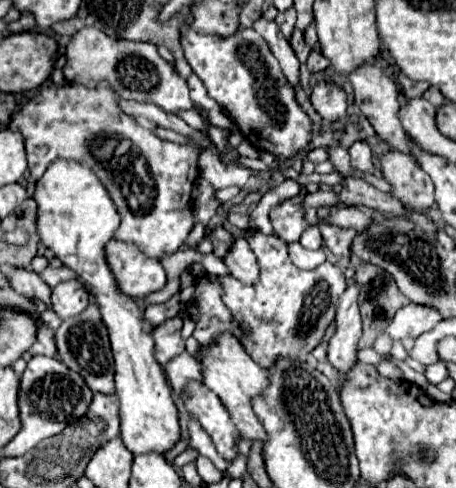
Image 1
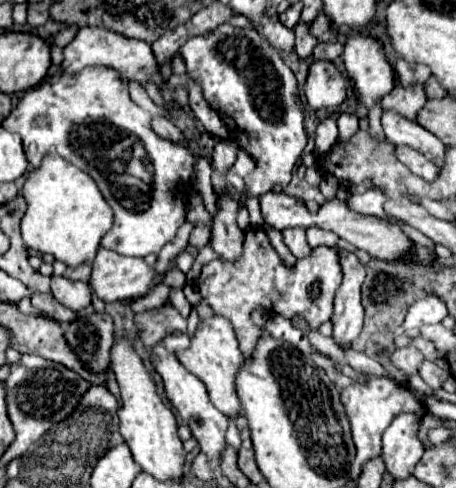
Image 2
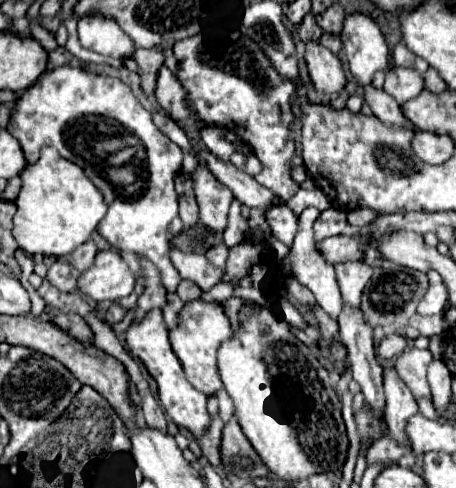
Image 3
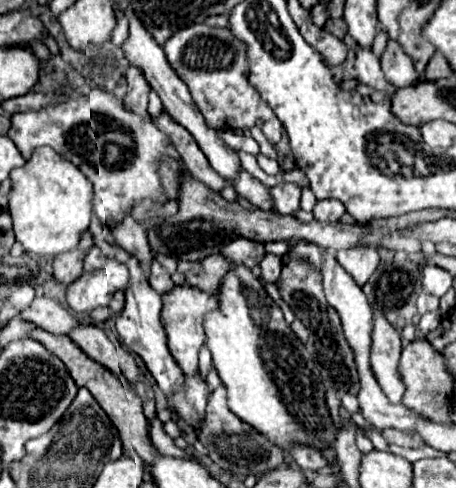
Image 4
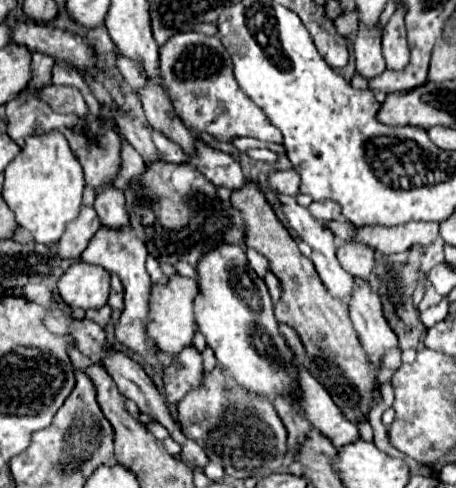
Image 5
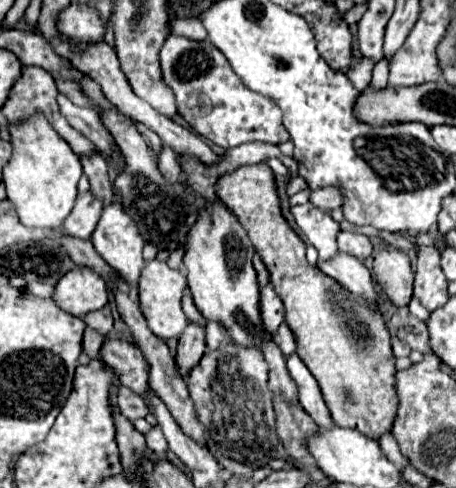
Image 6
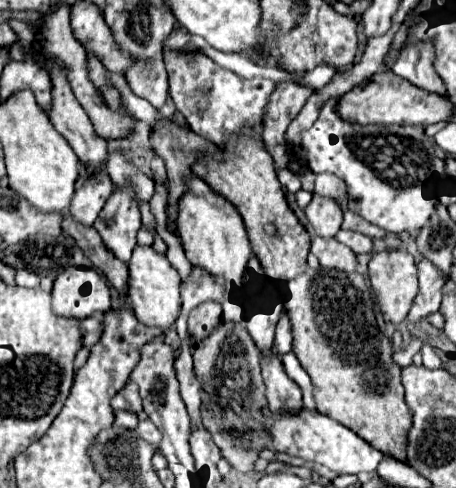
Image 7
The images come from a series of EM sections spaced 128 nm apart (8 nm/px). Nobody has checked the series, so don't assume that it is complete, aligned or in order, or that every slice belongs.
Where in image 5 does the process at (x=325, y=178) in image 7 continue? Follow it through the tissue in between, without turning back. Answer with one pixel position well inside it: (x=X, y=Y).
(x=325, y=211)

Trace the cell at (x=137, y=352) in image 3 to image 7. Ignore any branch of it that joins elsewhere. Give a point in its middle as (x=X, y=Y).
(x=119, y=224)

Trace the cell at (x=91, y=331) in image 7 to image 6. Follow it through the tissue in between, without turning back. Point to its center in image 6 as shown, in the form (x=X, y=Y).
(x=101, y=321)

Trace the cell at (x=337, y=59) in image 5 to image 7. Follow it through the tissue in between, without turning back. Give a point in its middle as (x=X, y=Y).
(x=295, y=43)

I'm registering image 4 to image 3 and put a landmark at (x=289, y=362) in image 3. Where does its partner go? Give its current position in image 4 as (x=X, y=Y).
(x=288, y=356)

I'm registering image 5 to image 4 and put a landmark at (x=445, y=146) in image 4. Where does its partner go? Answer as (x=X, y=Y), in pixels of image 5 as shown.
(x=446, y=152)

